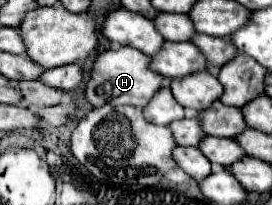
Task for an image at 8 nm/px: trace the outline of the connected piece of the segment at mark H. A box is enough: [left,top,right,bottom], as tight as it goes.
[86,46,170,108]

